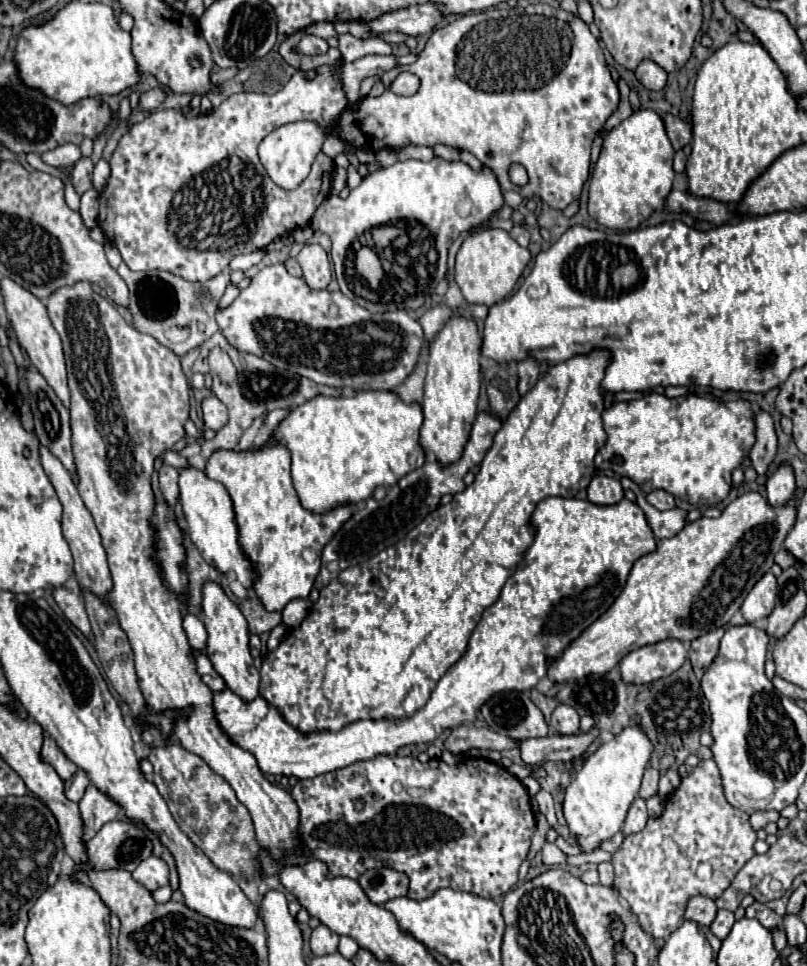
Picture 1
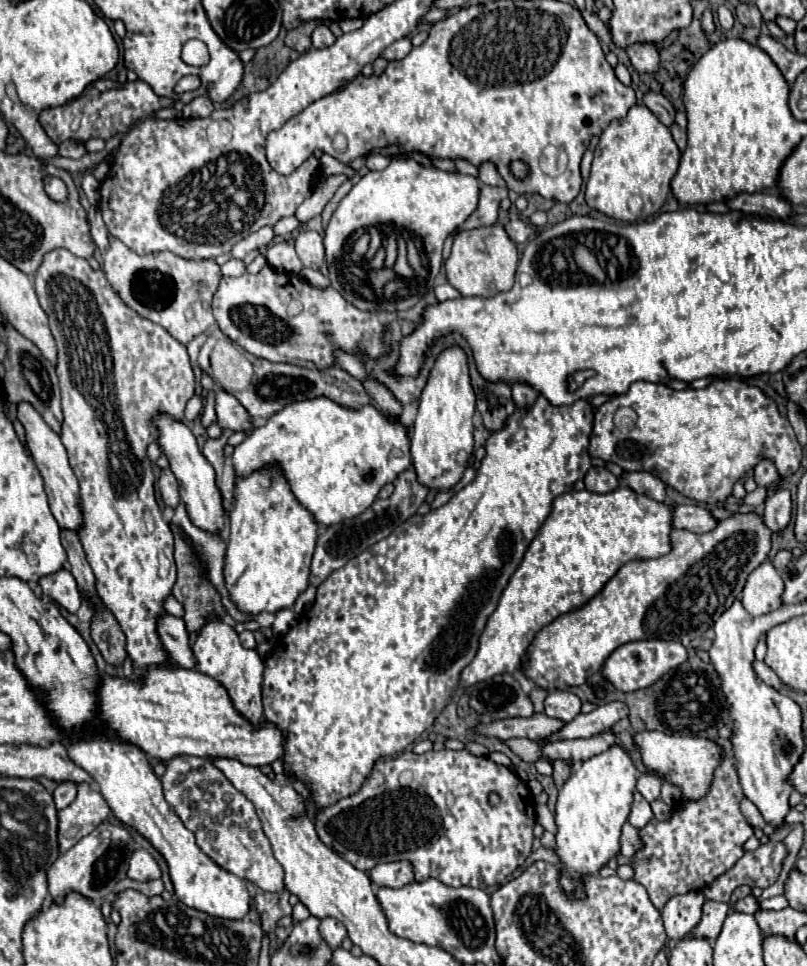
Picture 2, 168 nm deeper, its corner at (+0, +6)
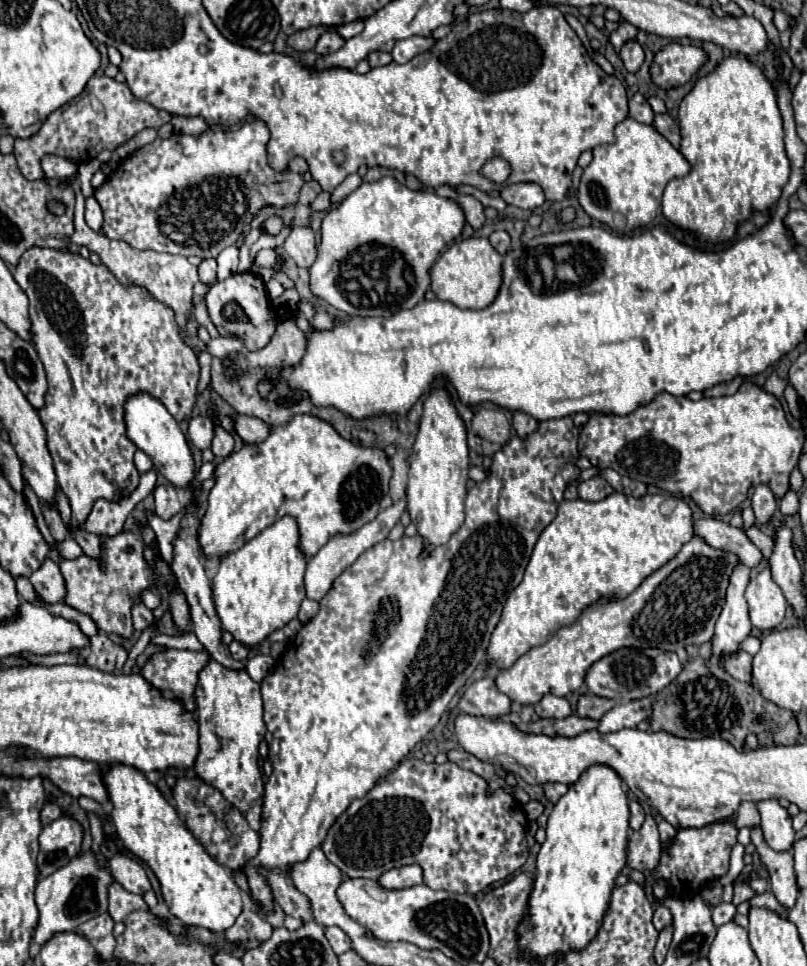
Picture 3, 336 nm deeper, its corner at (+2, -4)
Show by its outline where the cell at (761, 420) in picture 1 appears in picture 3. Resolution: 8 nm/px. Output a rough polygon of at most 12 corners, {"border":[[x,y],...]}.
{"border":[[756,486],[752,510],[756,524],[768,524],[778,508],[772,490]]}

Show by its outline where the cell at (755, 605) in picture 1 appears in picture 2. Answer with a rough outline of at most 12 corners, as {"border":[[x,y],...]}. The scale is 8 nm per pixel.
{"border":[[770,562],[748,576],[742,604],[752,616],[782,606],[784,582]]}

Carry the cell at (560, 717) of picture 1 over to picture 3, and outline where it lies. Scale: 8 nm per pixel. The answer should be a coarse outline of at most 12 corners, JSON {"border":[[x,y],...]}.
{"border":[[544,696],[534,710],[540,718],[566,718],[568,700]]}

